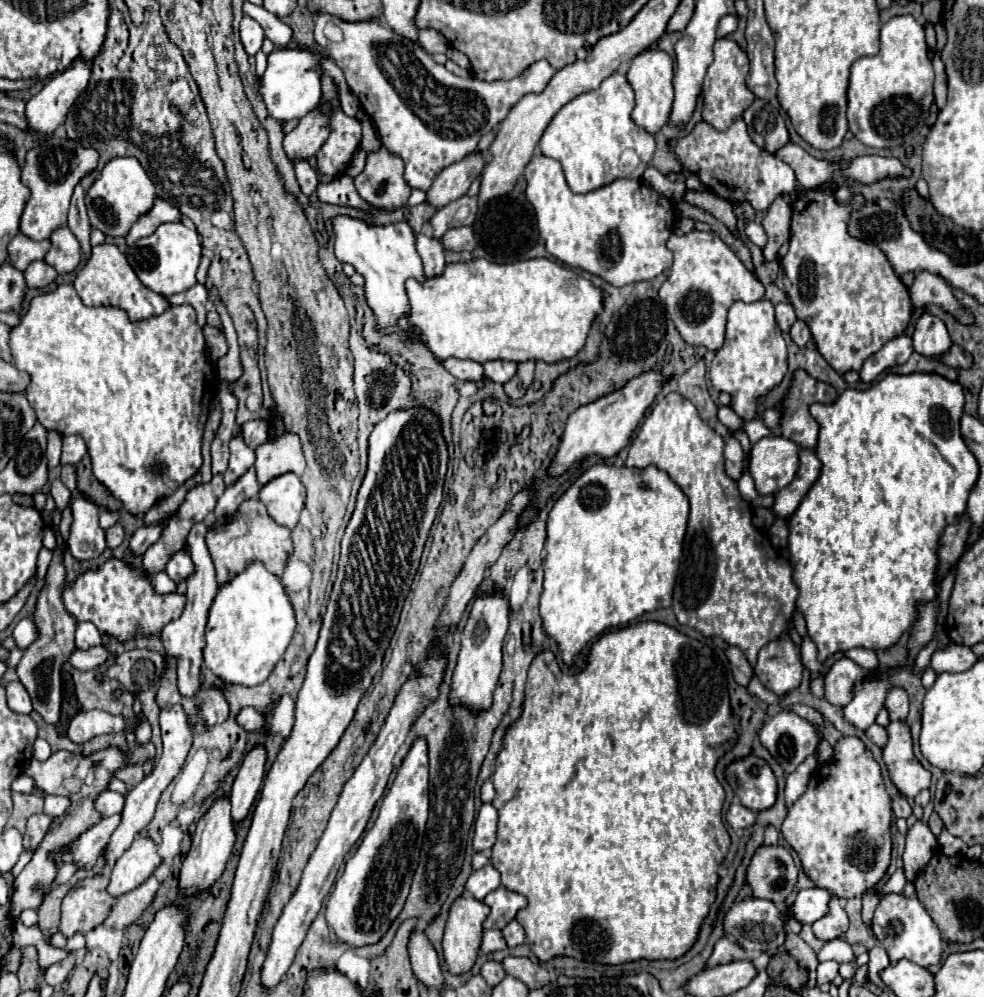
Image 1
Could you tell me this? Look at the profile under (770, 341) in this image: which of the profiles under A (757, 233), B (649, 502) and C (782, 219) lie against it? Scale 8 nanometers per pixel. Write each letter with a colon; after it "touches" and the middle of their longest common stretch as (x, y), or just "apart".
A: apart
B: apart
C: apart

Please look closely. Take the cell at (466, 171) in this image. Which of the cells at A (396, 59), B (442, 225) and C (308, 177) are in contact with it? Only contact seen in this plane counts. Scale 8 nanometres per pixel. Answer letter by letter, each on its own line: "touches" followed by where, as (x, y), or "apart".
A: touches (448, 166)
B: touches (451, 201)
C: apart

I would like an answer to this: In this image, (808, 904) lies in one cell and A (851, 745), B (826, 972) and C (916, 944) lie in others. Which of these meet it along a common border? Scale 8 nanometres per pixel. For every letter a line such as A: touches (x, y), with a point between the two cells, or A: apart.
A: touches (823, 888)
B: apart
C: apart

